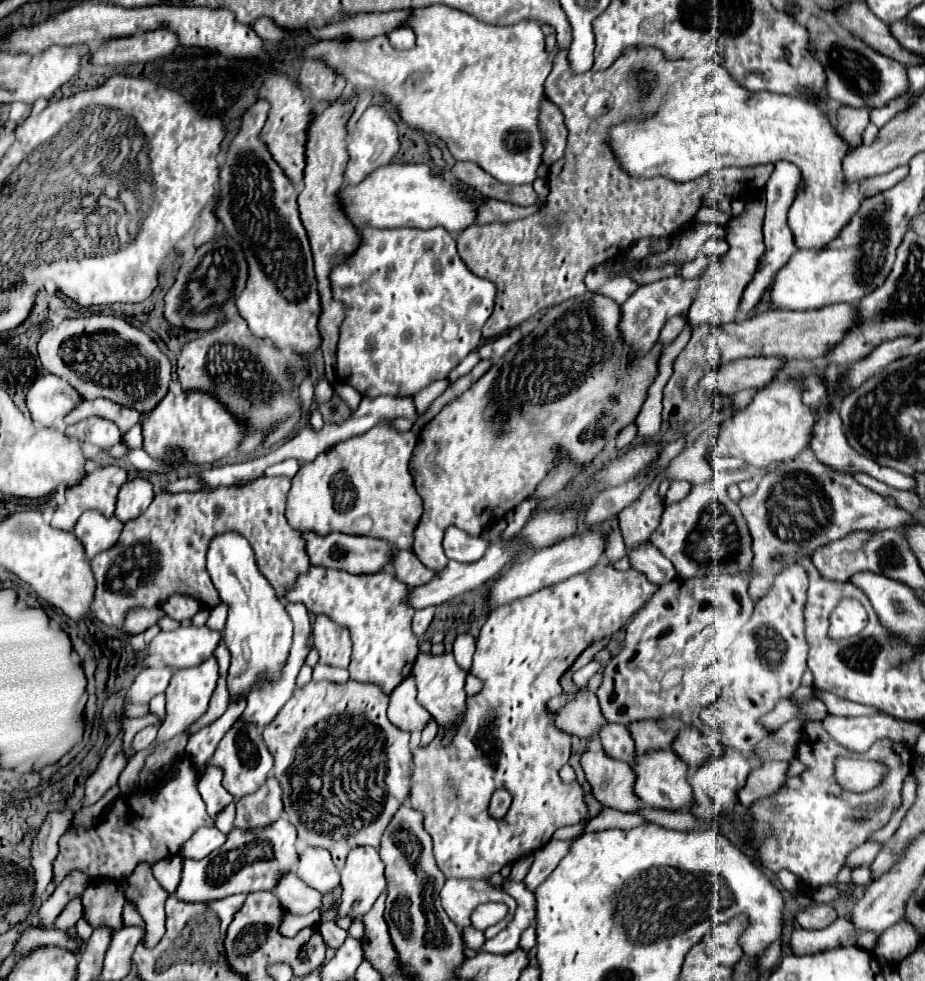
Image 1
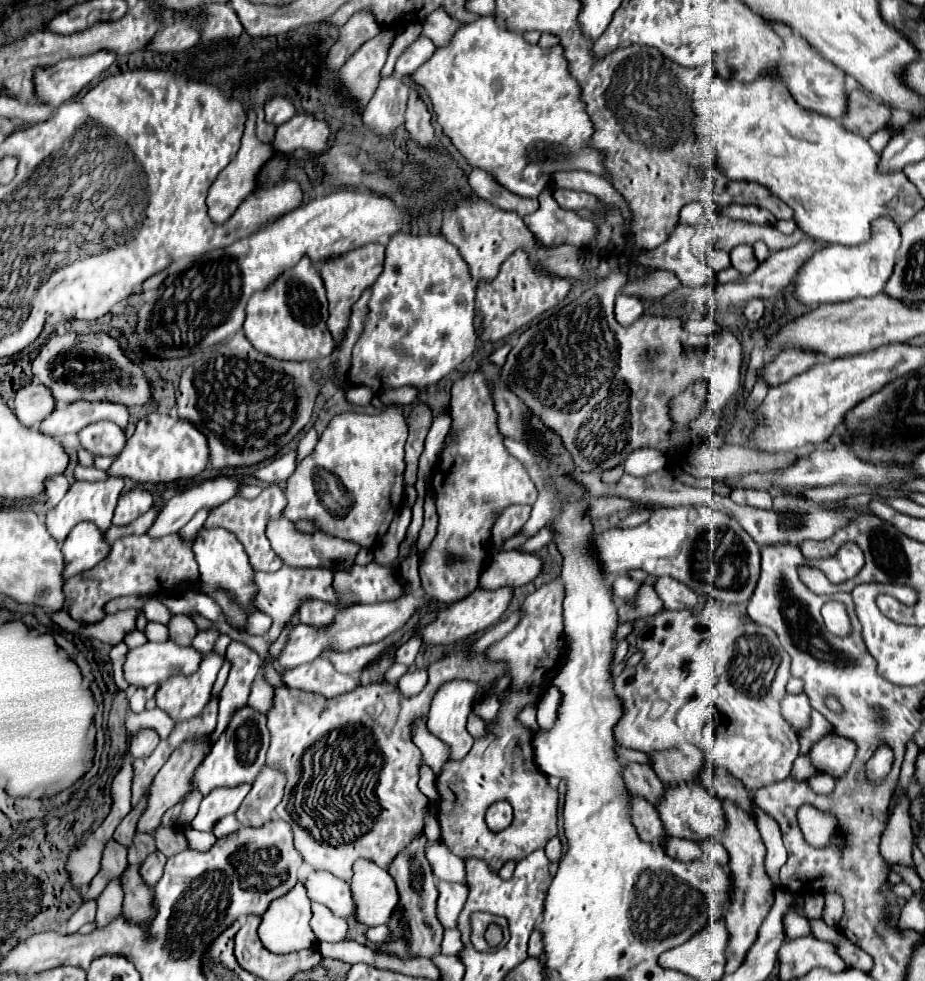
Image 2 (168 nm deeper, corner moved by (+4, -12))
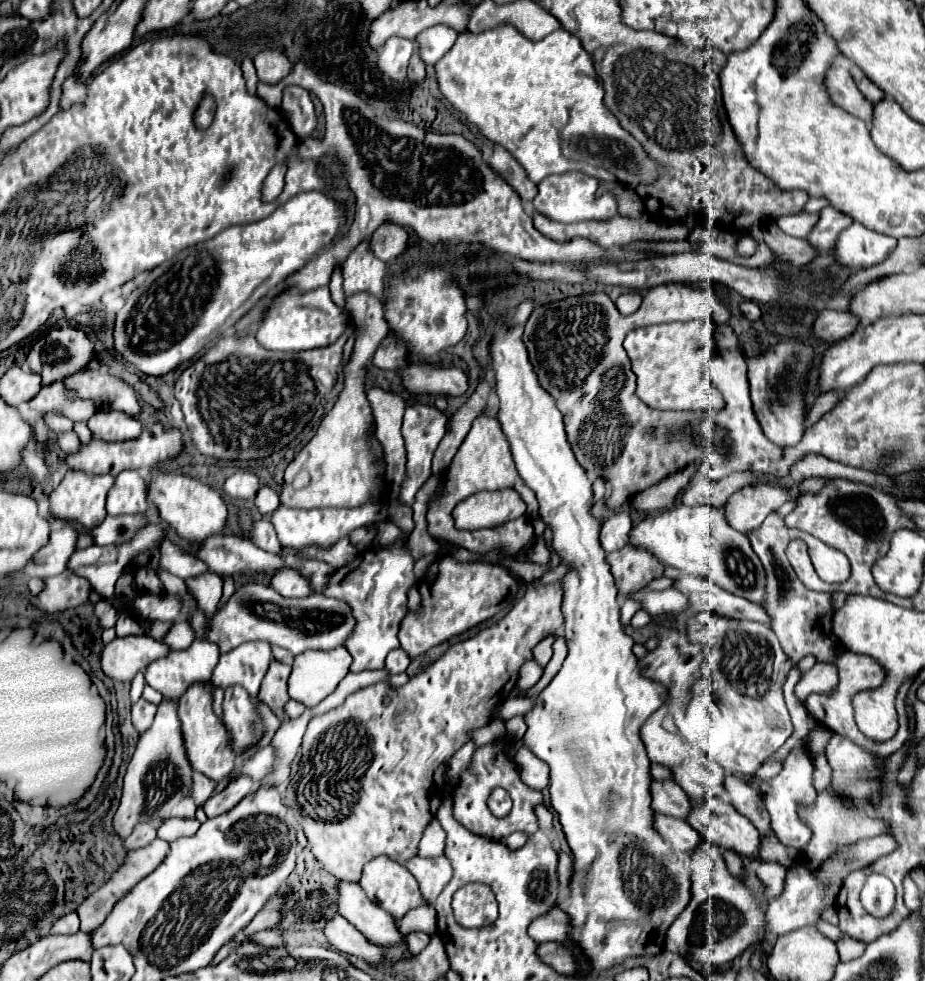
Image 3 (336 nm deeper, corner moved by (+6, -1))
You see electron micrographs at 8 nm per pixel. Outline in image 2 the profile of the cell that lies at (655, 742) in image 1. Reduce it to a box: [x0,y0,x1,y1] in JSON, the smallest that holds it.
[650,745,704,785]

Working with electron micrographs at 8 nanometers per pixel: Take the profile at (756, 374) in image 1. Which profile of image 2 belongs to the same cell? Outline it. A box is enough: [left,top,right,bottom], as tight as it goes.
[756,349,818,387]

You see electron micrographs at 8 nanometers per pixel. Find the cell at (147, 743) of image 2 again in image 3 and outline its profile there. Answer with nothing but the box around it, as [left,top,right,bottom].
[132,698,156,734]

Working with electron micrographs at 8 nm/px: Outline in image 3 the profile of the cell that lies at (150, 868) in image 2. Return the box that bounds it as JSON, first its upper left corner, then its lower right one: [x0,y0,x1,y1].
[78,838,170,932]

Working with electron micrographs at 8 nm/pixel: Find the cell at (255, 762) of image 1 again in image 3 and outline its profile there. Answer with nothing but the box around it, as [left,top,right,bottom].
[224,686,262,752]

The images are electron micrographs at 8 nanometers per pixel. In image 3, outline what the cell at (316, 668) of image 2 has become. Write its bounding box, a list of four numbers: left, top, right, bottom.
[160,540,208,580]

